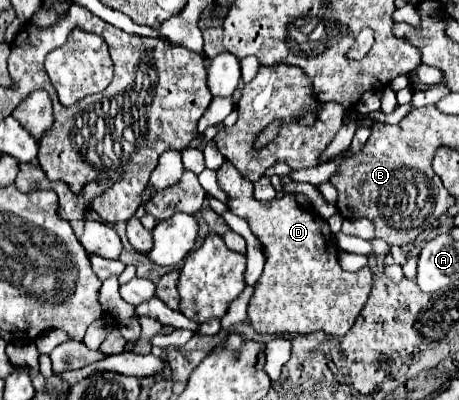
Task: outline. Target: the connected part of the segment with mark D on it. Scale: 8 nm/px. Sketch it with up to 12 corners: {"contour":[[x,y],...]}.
{"contour":[[229,161],[229,209],[261,241],[249,301],[261,335],[345,335],[369,267],[343,271],[329,223],[293,195],[251,197]]}

